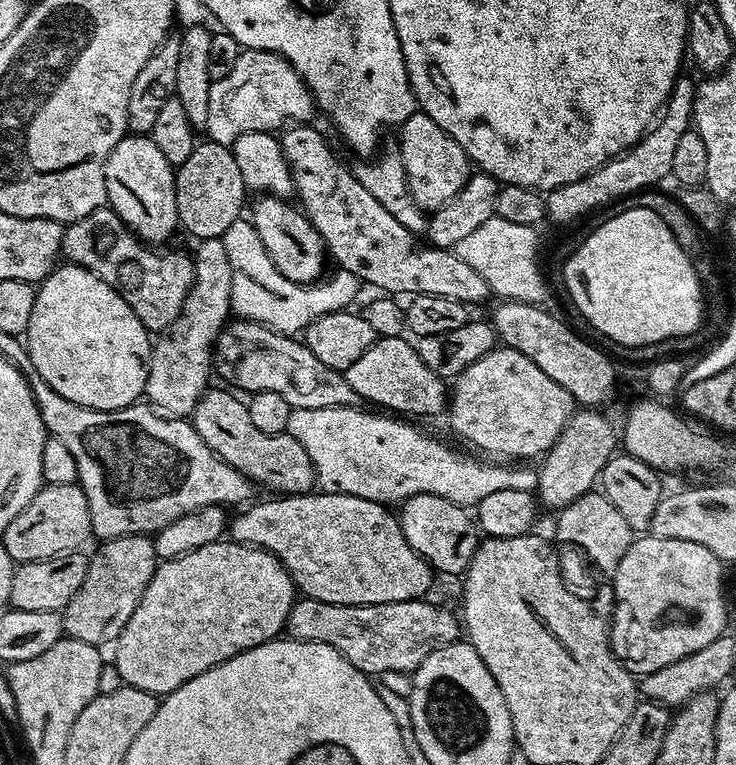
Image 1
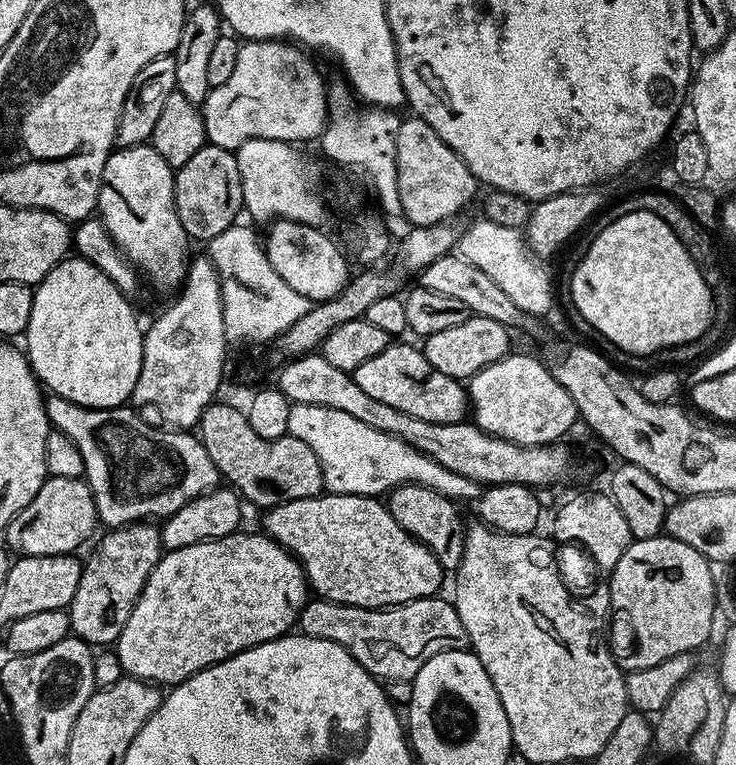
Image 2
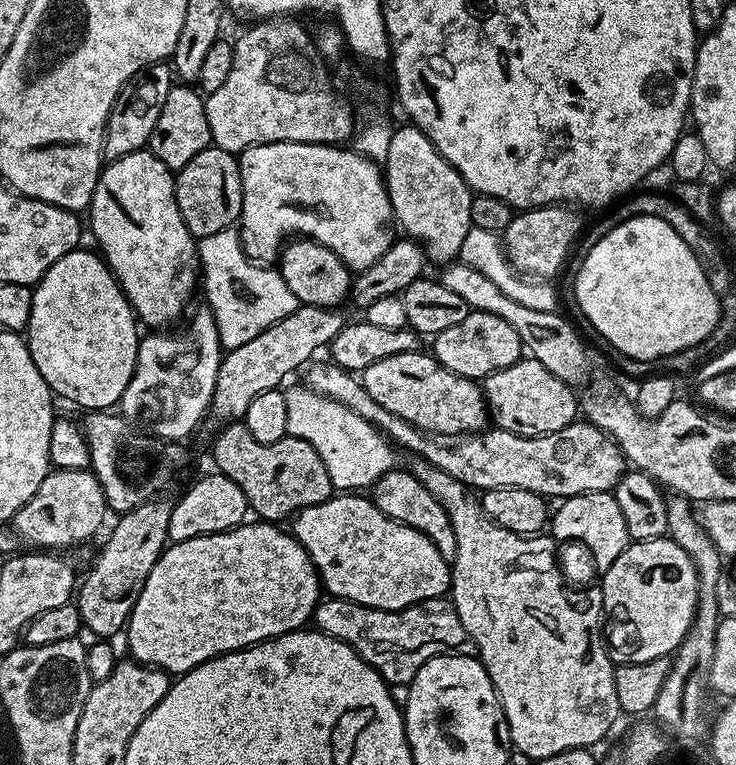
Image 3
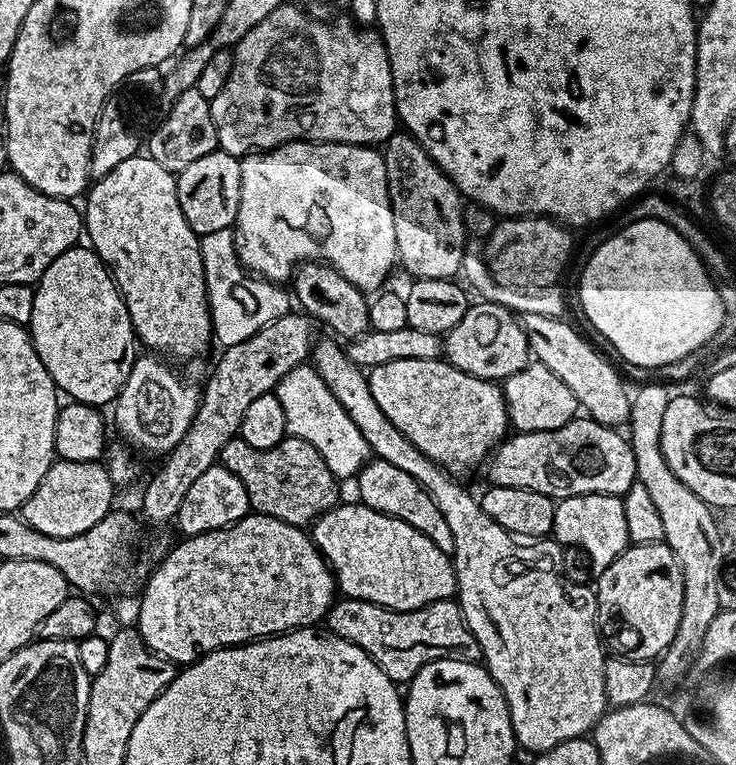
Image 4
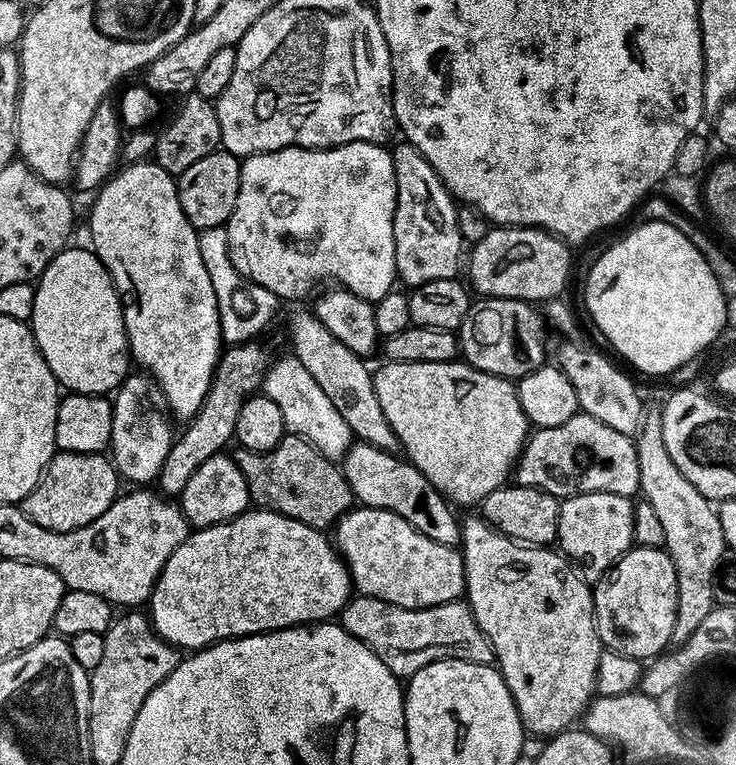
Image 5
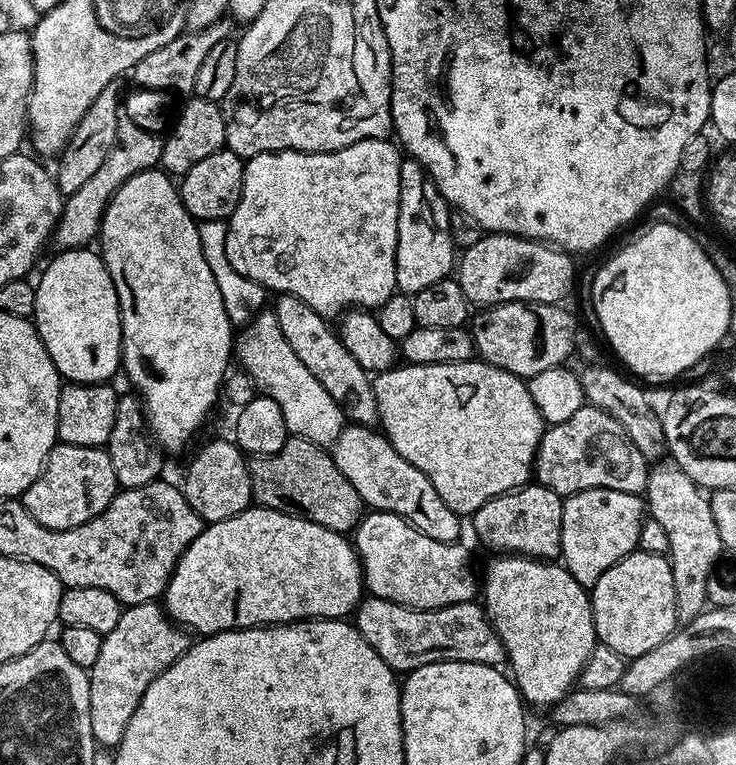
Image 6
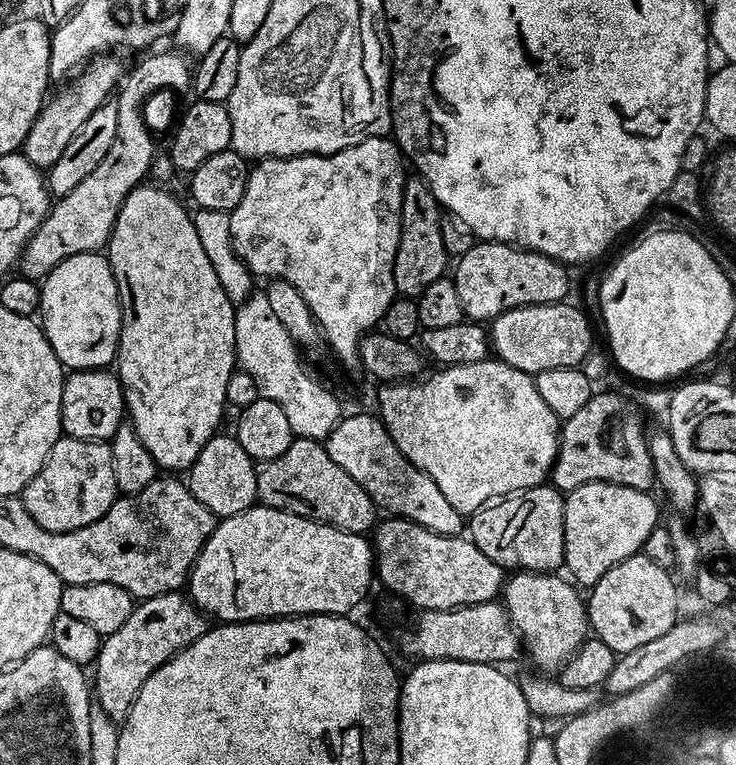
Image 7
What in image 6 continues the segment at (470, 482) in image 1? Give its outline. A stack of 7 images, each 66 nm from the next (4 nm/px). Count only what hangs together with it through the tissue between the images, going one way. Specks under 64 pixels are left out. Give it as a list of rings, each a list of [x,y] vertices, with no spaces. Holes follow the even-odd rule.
[[[265,310],[243,325],[241,334],[234,344],[234,352],[240,356],[240,364],[248,371],[248,376],[257,384],[259,391],[265,396],[274,398],[282,409],[282,418],[286,418],[286,426],[293,436],[301,436],[321,446],[330,446],[338,438],[340,431],[346,426],[344,411],[322,390],[322,382],[306,370],[306,365],[294,354],[293,347],[286,342],[278,319],[272,310]]]

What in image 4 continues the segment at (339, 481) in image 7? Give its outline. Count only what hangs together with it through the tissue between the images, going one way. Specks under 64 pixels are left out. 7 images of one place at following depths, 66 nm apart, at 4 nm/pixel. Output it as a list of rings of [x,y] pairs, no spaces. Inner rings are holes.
[[[238,435],[222,446],[218,463],[230,470],[242,486],[246,486],[253,513],[278,518],[287,524],[312,526],[342,500],[341,485],[336,476],[330,474],[330,466],[326,466],[326,462],[322,462],[322,454],[318,454],[310,442],[302,442],[302,438],[287,435],[282,442],[278,442],[278,446],[258,450]]]

